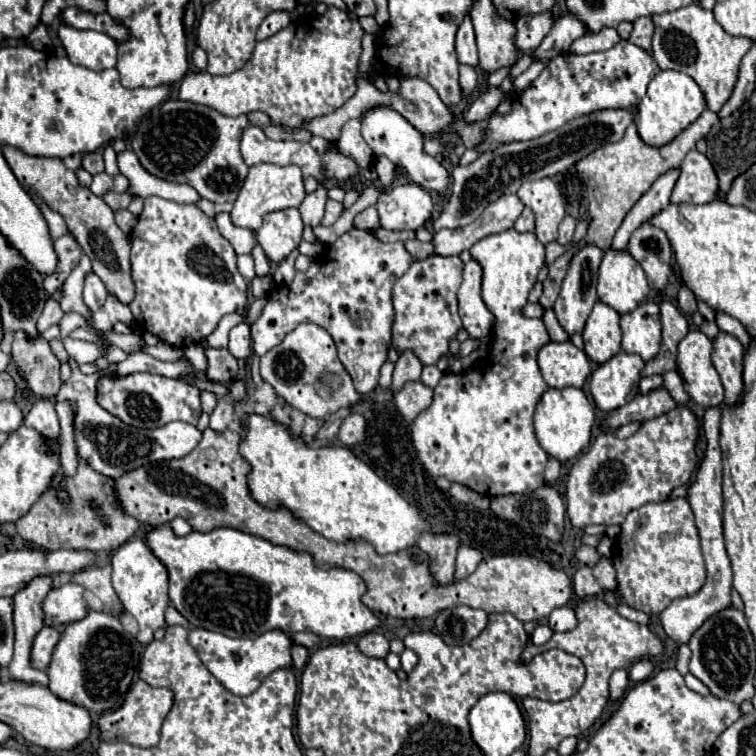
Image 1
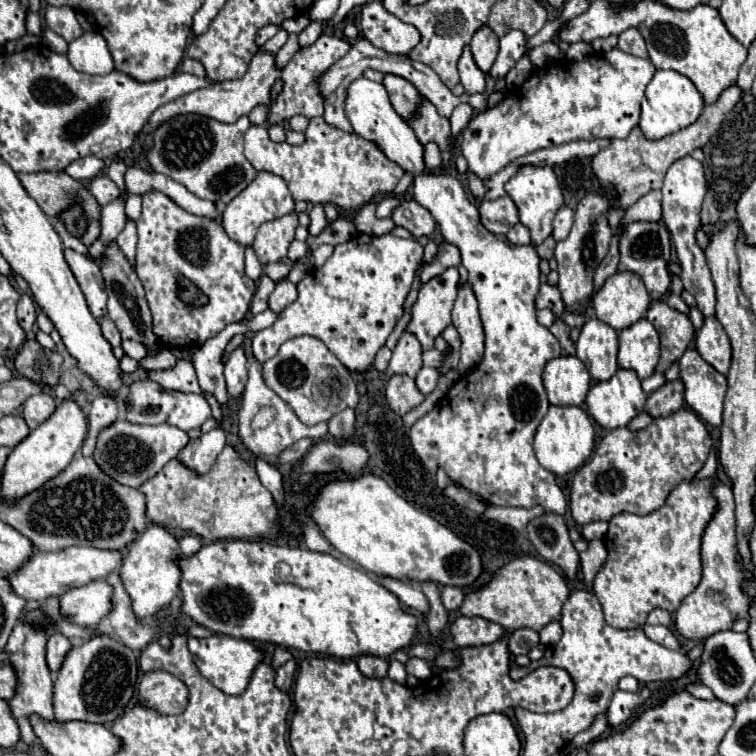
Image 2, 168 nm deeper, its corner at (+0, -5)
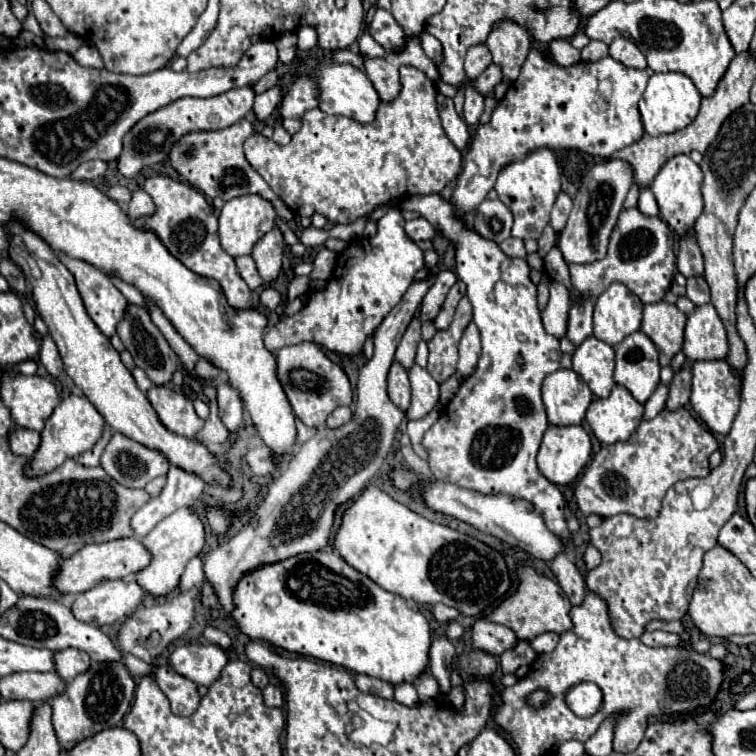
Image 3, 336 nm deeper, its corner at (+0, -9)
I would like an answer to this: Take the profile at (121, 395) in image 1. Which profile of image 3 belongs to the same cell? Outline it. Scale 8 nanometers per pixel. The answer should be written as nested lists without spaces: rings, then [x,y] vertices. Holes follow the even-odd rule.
[[[158,385],[150,387],[146,397],[152,403],[154,411],[158,413],[160,423],[168,431],[184,437],[194,437],[204,427],[204,421],[196,415],[192,401],[182,393]]]

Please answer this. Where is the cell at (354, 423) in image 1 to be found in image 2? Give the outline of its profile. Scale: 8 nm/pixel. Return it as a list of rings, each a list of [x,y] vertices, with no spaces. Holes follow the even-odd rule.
[[[344,409],[328,421],[328,433],[336,439],[348,439],[354,435],[354,421],[356,421],[354,409]]]

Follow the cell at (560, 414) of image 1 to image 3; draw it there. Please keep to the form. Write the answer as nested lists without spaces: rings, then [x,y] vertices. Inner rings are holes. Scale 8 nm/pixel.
[[[550,425],[538,451],[538,469],[548,481],[566,485],[580,475],[590,455],[592,439],[582,425]]]

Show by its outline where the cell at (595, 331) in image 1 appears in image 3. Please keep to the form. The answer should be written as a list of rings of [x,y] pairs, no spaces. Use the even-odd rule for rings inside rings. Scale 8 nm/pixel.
[[[586,337],[572,355],[572,369],[586,381],[596,397],[608,397],[614,387],[614,349],[612,345]]]

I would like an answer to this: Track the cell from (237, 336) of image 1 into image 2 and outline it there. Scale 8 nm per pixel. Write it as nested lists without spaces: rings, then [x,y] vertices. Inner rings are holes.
[[[238,347],[230,353],[228,363],[224,365],[224,377],[226,377],[226,389],[230,399],[240,399],[244,387],[246,387],[246,355],[244,351]]]

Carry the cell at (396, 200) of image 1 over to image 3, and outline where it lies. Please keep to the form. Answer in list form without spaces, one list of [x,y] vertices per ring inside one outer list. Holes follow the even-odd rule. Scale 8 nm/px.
[[[422,217],[406,221],[406,233],[410,239],[414,241],[424,241],[424,239],[432,239],[436,235],[436,229]]]

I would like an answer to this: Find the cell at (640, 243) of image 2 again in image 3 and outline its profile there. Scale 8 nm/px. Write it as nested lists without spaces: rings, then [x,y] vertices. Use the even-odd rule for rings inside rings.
[[[636,207],[622,209],[616,229],[610,235],[608,255],[592,265],[568,265],[572,277],[572,299],[576,295],[590,295],[596,299],[612,283],[624,283],[636,293],[642,303],[656,303],[672,285],[676,255],[672,249],[672,231],[660,217],[644,217]]]

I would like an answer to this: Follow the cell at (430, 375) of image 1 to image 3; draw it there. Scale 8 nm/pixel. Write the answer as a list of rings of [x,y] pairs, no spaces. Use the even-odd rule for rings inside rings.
[[[414,365],[408,371],[408,375],[410,375],[410,385],[412,385],[412,403],[408,407],[408,417],[420,419],[428,411],[432,411],[434,405],[438,403],[440,387],[438,387],[436,379],[420,365]]]

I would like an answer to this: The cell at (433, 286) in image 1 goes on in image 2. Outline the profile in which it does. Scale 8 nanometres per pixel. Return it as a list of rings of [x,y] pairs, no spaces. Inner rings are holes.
[[[450,267],[418,291],[418,299],[412,305],[412,321],[406,331],[418,337],[422,349],[432,349],[434,339],[452,323],[450,313],[458,293],[458,279],[458,269]]]

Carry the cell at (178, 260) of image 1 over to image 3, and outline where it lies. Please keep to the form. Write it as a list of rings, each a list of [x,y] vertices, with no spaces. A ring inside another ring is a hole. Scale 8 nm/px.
[[[150,177],[144,181],[144,191],[152,197],[156,211],[152,215],[144,215],[134,219],[134,225],[138,229],[148,229],[160,237],[164,247],[188,269],[194,273],[206,277],[206,279],[216,279],[224,291],[224,297],[228,305],[236,311],[244,311],[250,307],[250,289],[240,277],[236,269],[236,261],[232,255],[228,255],[218,237],[218,219],[214,215],[212,205],[208,199],[198,193],[194,187],[174,181],[170,177]]]

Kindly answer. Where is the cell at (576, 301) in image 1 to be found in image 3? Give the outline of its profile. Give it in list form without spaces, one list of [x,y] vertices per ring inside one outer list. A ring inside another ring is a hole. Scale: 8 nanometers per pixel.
[[[620,159],[602,161],[586,173],[582,187],[574,197],[574,209],[570,213],[570,219],[558,237],[558,249],[562,251],[566,263],[588,265],[606,257],[610,233],[616,227],[618,213],[622,211],[622,203],[630,187],[632,187],[632,169],[628,163]]]

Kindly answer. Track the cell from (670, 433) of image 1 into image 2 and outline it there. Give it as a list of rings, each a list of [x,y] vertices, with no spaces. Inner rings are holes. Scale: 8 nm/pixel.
[[[680,409],[668,417],[656,417],[646,429],[630,431],[614,429],[610,431],[594,449],[592,459],[588,459],[574,475],[572,491],[570,491],[570,511],[578,525],[586,525],[590,521],[610,521],[618,513],[636,513],[636,515],[648,515],[656,509],[660,509],[666,503],[668,493],[684,479],[692,479],[702,467],[708,457],[708,451],[712,447],[710,433],[706,425],[698,419],[694,411]]]

